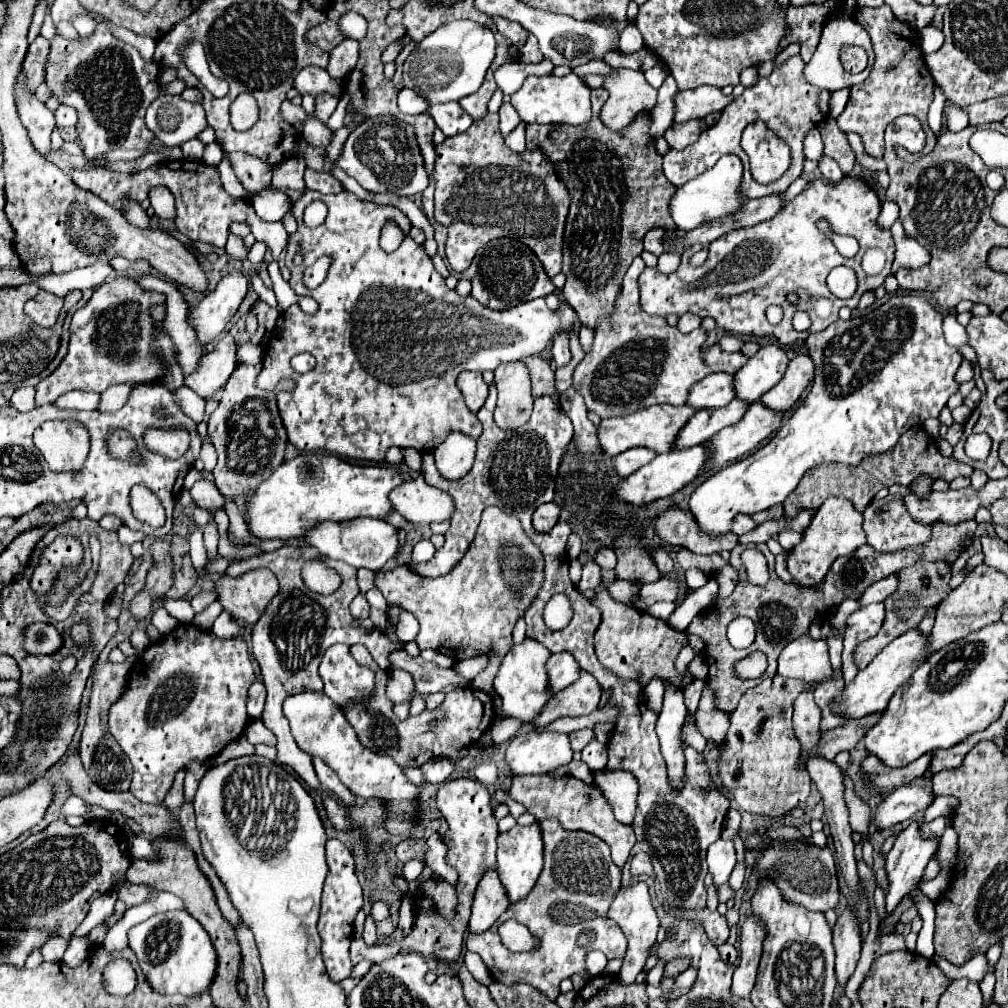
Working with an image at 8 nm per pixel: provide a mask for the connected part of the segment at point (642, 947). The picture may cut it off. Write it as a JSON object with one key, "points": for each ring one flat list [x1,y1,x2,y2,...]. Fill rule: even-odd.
{"points":[[634,884,630,888,620,888,620,892,616,894,612,906,610,906,610,912,608,916,622,928,622,932,626,934,628,938,628,952,624,956,624,966,620,970,620,978,630,984,636,980,636,976,642,972,648,956,650,956,650,950,656,942,656,934,658,934,658,928,660,928,660,922,658,922,658,916,656,916,656,910,652,906,652,900,650,900,650,892,648,892,648,886,646,884]]}

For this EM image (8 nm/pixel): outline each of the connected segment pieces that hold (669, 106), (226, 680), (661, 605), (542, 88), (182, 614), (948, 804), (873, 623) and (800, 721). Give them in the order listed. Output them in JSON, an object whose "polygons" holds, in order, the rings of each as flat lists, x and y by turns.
{"polygons":[[[668,74,658,88,658,102,652,108,652,138,660,138,674,120,674,96,678,94,676,80]],[[180,624,170,634,150,644,144,654,138,656,138,664,134,664,130,672,126,692,110,708,110,732,128,754,134,768,130,792,140,802,162,804,178,770,184,770,194,760,204,762,218,756,230,742,240,738,250,722,246,700,254,680,248,646,242,638,222,640,210,630,202,630,194,624,186,624,184,628,184,624]],[[658,602,658,604,652,604,646,608,646,612,654,618,660,618,660,620,668,620,668,616,674,612,674,602]],[[528,76,518,92,512,94,512,106,526,124,586,124,590,120,590,88,576,76,564,78]],[[162,598,162,606,166,608,166,612,176,618,178,622,192,622,194,620,194,610,190,606,188,600,174,600,174,598]],[[938,796,938,798,934,798,934,802,926,808,926,812,924,812,924,816,922,816,922,822,932,822,932,820,938,818,938,816,950,814,950,812,954,810,956,802,958,802,958,800,952,798,952,796]],[[884,604,862,606,860,610,856,610,854,614,846,618,842,650,842,671,845,684,852,682,859,671,852,658,856,644,876,636,882,622,884,622]],[[802,692,794,702,794,732,802,748,810,750,818,746,820,740,820,708,814,702,814,692]]]}

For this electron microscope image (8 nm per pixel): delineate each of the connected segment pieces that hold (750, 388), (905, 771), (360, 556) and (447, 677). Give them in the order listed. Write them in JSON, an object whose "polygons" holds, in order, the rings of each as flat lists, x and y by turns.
{"polygons":[[[778,344,762,346,736,374,734,374,734,392,736,398,752,404,764,392,768,392,784,376,788,366,788,354]],[[924,754,916,762,902,766,902,768,886,768,876,756,866,756,860,764,862,768,862,778,868,782,878,794,884,794,888,790,894,790,898,786,904,786,912,782,914,778,922,776,930,766,930,756]],[[358,518,358,520,348,520,348,522,324,522,318,524,314,530,310,530,306,534,306,538,302,538,302,544,312,544,320,550,322,556,326,558,334,558,334,560,342,560,350,566,356,568,368,568,372,572,382,570,382,566,396,556,398,548,400,548,400,540,398,540,398,530,378,518]],[[406,650,390,654,390,662,394,664,394,668,402,668,412,674,418,694,442,692,446,686,460,686,460,688,472,686,472,680,462,678,454,668,440,668,438,664,426,662,420,656,412,658,406,654]]]}

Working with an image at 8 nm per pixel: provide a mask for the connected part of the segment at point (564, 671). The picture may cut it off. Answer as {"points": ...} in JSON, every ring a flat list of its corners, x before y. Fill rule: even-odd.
{"points":[[570,652,552,654,548,660,548,676,550,676,550,688,552,692,558,692,572,682,578,680,582,668,576,664,574,656]]}

